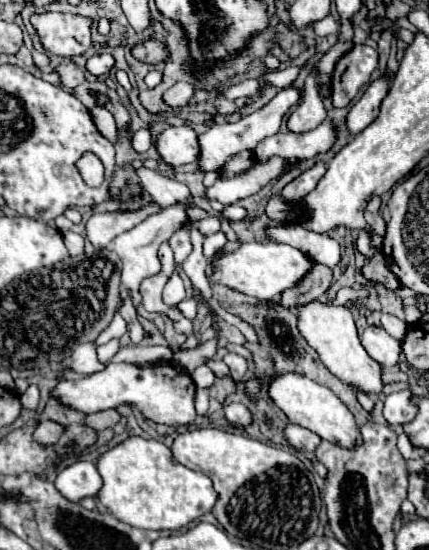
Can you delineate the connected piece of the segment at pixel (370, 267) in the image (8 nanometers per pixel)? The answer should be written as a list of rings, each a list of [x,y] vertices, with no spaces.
[[[381,253],[367,259],[367,263],[363,265],[363,275],[365,275],[365,279],[369,279],[373,283],[381,283],[383,287],[389,287],[389,289],[399,287],[399,279],[389,271],[385,257]]]

